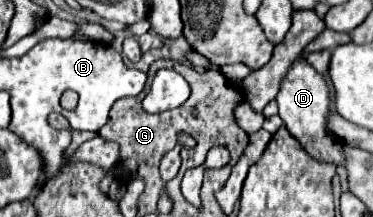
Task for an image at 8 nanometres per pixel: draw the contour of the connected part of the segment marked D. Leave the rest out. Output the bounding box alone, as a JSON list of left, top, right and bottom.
[275,56,343,166]

